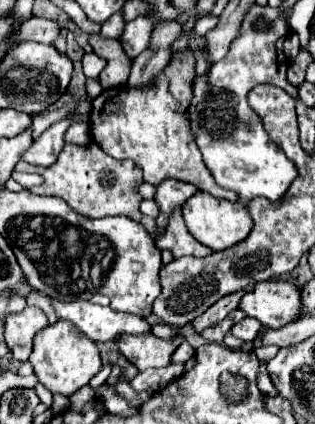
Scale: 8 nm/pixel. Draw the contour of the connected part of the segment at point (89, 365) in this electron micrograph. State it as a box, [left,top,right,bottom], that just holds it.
[30,321,102,397]

